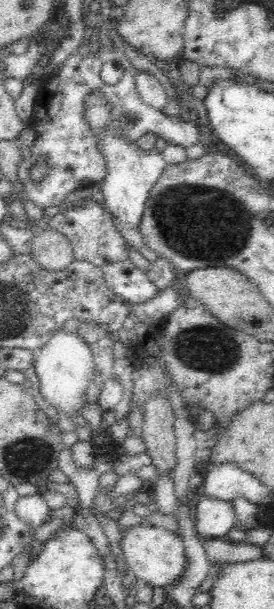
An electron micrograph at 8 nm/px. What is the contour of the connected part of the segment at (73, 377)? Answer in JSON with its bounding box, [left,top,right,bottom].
[34,331,95,420]

